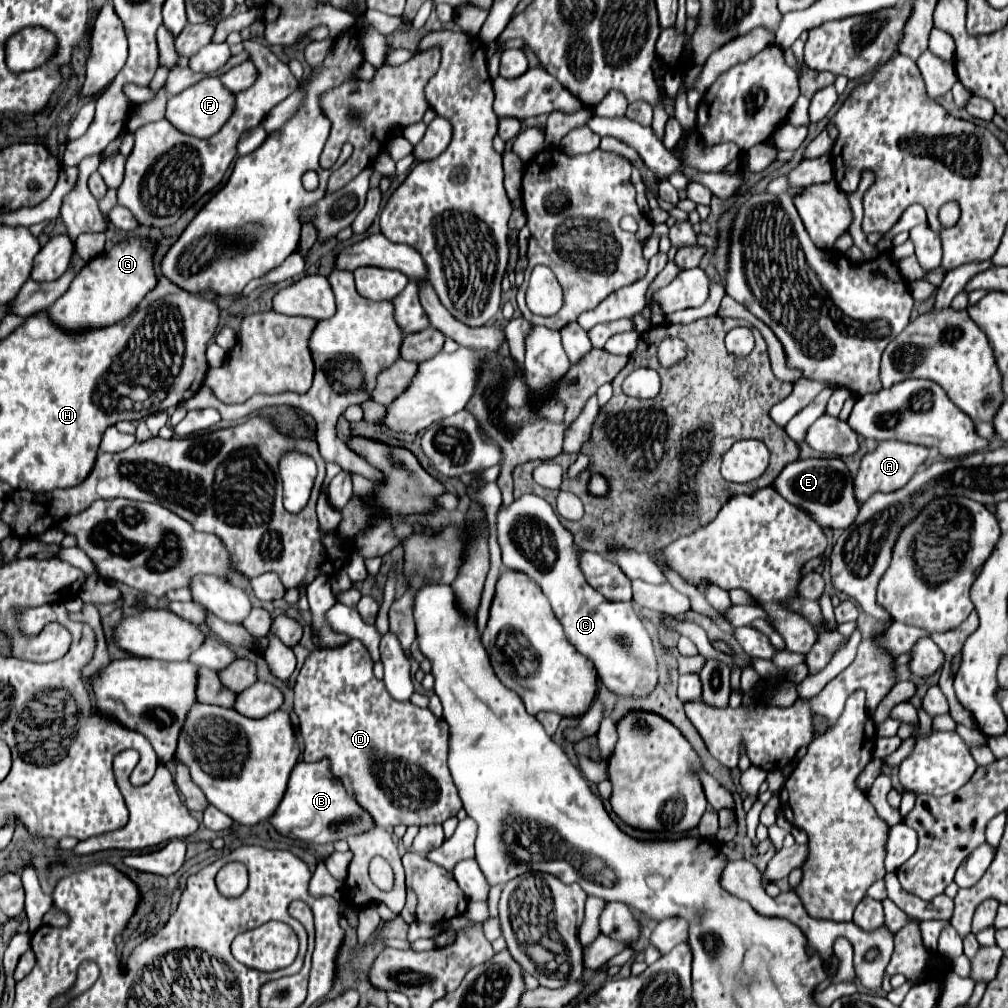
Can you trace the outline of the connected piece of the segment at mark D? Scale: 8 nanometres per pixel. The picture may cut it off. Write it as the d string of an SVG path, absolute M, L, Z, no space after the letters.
M351 639L349 643L345 643L341 647L325 647L325 649L317 647L317 649L313 649L309 653L309 657L305 659L299 675L297 675L297 683L293 687L293 693L295 693L293 709L299 717L299 733L301 733L301 739L303 739L303 761L313 763L313 761L319 761L319 759L329 759L333 775L339 777L343 781L345 789L355 797L355 801L359 801L359 805L363 805L363 809L367 809L371 813L377 827L395 827L399 823L421 827L421 825L429 825L429 823L443 823L447 817L457 815L457 811L463 807L459 791L457 791L457 787L453 783L453 777L449 773L449 767L447 767L447 755L449 755L449 725L447 725L447 721L435 717L429 709L421 709L421 707L413 705L411 701L393 699L387 693L385 683L373 675L373 659L371 659L369 651L365 649L365 645L359 639Z

